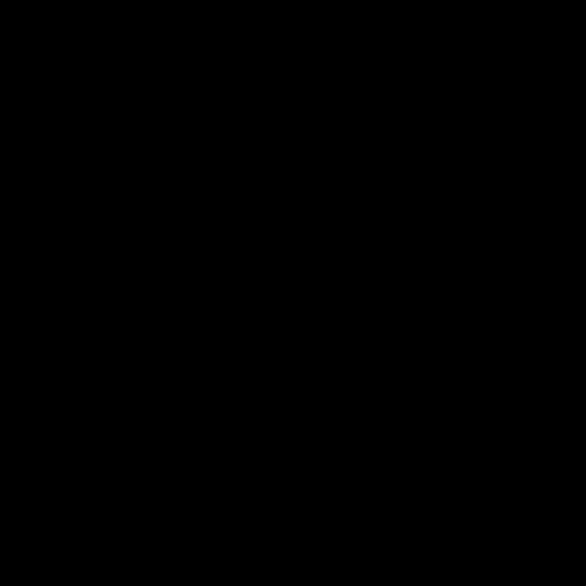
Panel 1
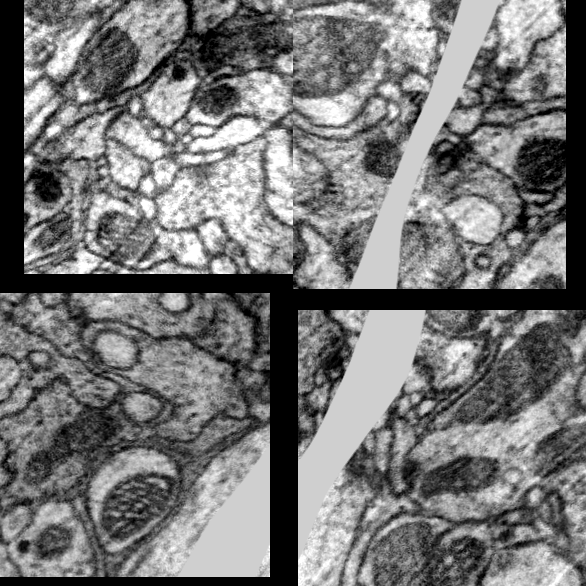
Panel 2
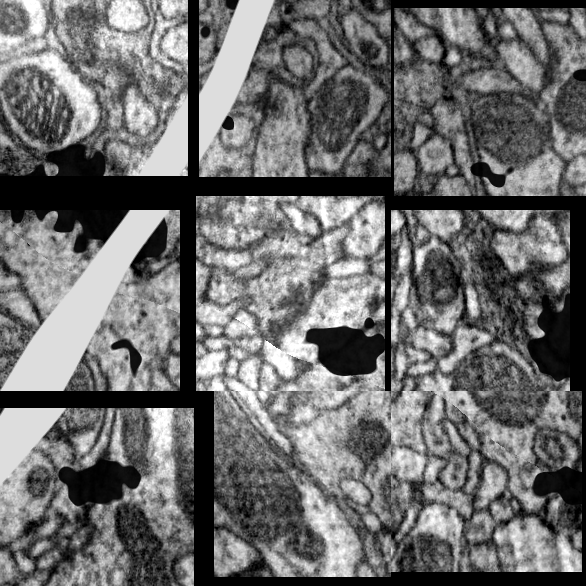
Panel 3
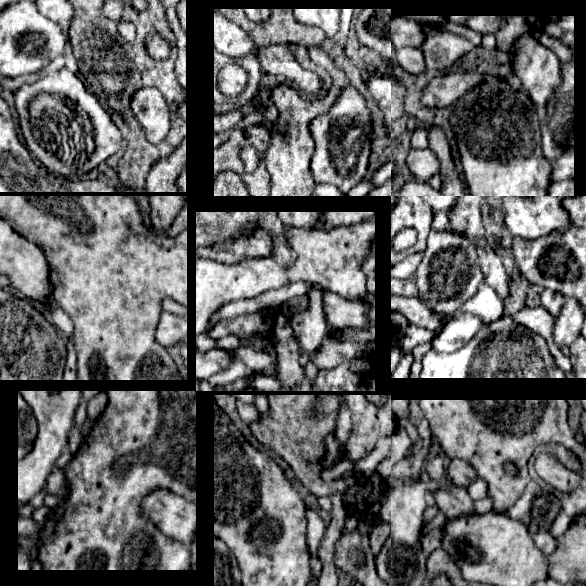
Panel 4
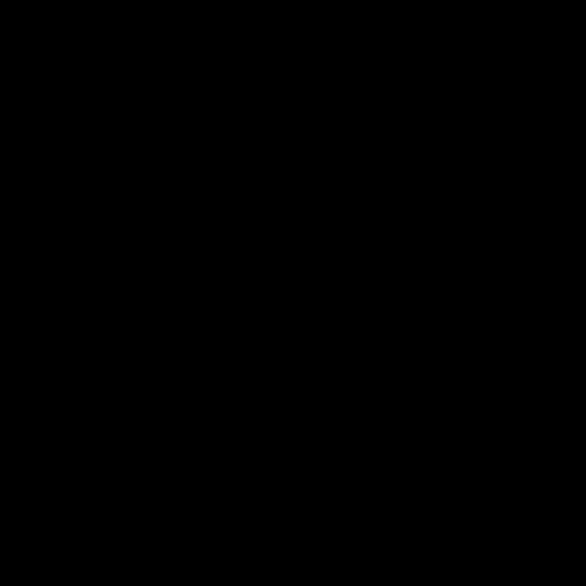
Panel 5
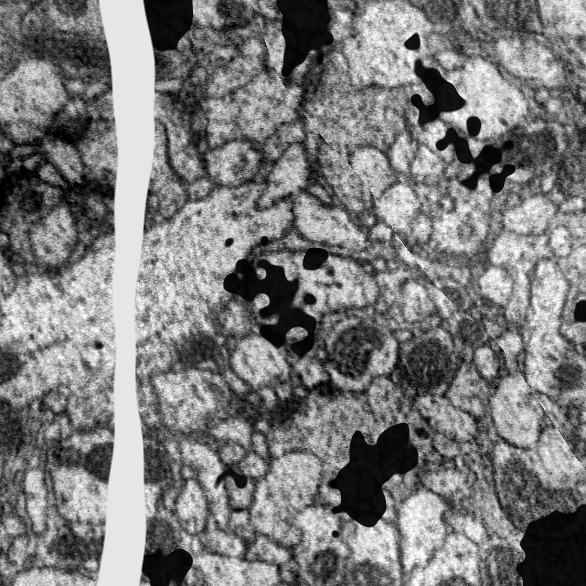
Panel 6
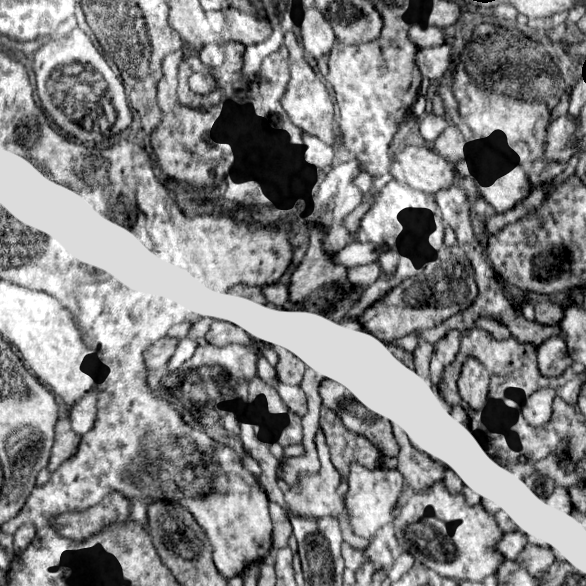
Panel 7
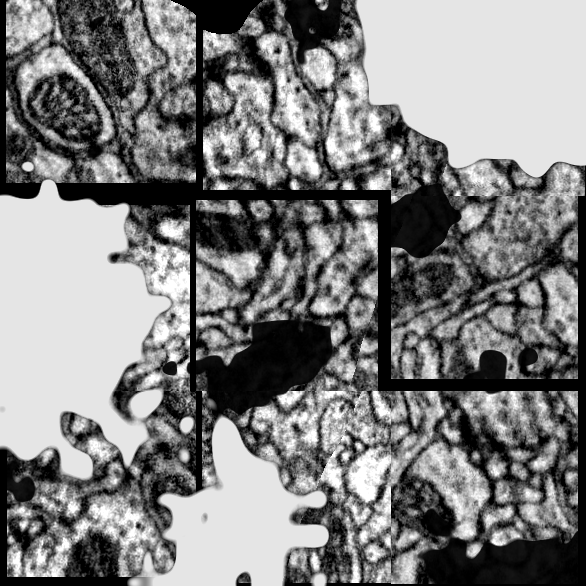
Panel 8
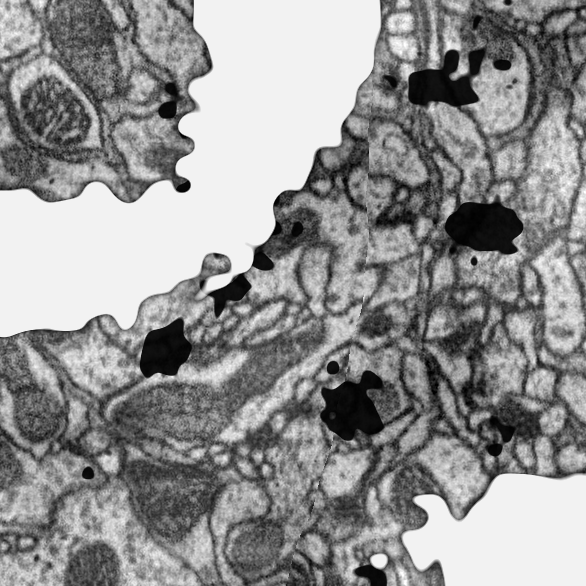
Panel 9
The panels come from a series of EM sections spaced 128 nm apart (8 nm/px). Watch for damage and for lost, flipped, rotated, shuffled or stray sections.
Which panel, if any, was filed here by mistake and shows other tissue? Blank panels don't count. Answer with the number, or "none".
6

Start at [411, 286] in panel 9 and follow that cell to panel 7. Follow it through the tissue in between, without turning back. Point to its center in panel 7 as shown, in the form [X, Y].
[389, 259]

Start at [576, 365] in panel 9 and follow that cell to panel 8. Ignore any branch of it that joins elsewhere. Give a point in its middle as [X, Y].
[529, 320]

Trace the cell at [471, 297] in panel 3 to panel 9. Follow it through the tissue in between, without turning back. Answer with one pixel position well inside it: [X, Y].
[520, 325]

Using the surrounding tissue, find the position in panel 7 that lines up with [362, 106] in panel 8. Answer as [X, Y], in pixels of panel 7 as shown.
[366, 90]

